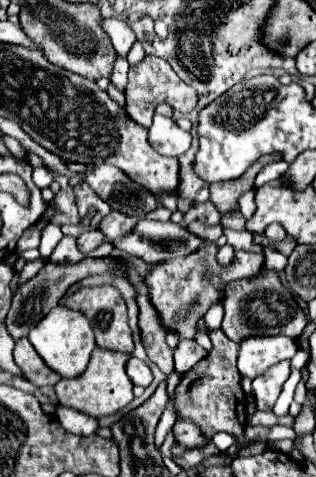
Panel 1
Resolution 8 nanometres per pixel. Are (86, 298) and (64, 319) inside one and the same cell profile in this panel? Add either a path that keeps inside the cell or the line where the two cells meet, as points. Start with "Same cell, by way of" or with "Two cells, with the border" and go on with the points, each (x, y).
Two cells, with the border (65, 304), (70, 310), (82, 312), (82, 314), (86, 316), (86, 318), (90, 321), (91, 327), (93, 328), (95, 334), (95, 341), (97, 347)

